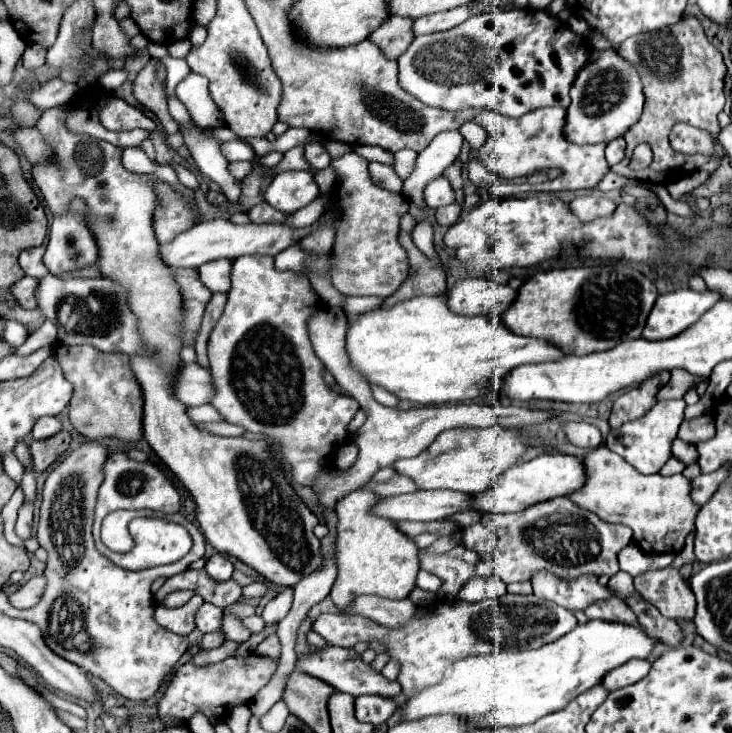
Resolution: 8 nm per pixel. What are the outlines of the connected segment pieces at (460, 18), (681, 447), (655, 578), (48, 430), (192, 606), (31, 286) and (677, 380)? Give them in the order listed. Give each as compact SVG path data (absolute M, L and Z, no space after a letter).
M457 6L453 10L429 14L425 18L417 18L415 24L413 24L413 32L415 32L415 36L419 36L419 34L431 34L431 32L449 30L449 28L455 28L461 22L465 22L469 16L471 16L471 12L469 12L467 6Z
M675 438L671 448L673 456L679 458L681 462L685 462L685 464L693 464L693 462L697 462L697 458L699 458L697 448L695 448L693 444L689 444L689 442L681 442L681 438Z
M667 566L663 570L655 570L655 572L647 572L643 576L635 578L635 590L639 590L639 594L651 602L653 606L659 608L661 614L665 614L667 618L673 620L691 620L695 616L695 594L689 588L687 580L683 580L679 576L679 570Z
M45 416L41 420L37 420L35 428L33 428L33 438L35 440L45 440L49 436L55 436L59 430L61 430L61 422L57 418L51 418L51 416Z
M193 596L185 606L181 608L167 608L159 604L155 608L155 620L159 626L175 632L175 634L191 634L195 630L195 612L201 608L205 600L201 596Z
M23 276L17 284L13 284L9 288L11 294L13 294L13 298L19 302L21 308L25 308L25 310L37 308L37 302L35 302L35 288L37 288L37 284L39 284L37 278Z
M673 370L671 380L657 392L657 400L673 400L673 398L683 398L683 394L689 390L689 386L699 384L703 378L695 378L687 370Z

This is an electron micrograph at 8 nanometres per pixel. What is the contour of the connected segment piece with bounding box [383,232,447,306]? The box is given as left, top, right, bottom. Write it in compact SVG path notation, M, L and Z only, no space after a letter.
M401 232L399 234L399 242L401 246L405 246L405 250L409 252L409 264L417 270L415 276L409 276L401 288L389 296L383 306L395 306L395 302L403 302L409 300L413 296L441 296L445 294L445 272L441 268L441 264L433 264L431 260L427 260L423 256L423 252L413 244L411 236Z

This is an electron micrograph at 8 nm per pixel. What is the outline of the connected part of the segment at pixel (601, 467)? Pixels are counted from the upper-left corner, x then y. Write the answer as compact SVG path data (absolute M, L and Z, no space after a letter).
M609 448L591 450L583 464L587 468L587 482L581 490L571 494L577 506L595 512L605 522L629 526L633 530L633 542L645 552L679 554L685 548L685 538L695 532L695 518L701 510L691 499L693 486L689 478L683 474L639 474Z

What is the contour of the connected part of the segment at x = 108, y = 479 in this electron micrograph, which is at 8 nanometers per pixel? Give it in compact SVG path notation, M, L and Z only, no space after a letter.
M113 452L105 462L105 480L99 488L99 498L97 498L97 508L95 508L93 538L95 538L97 550L103 556L107 556L111 562L115 562L119 568L127 568L127 554L117 554L117 552L111 552L109 548L101 548L99 528L101 528L103 518L115 510L137 510L137 508L151 508L165 514L173 514L179 510L179 506L181 506L179 492L157 466L153 466L151 462L137 462L129 458L125 452Z

